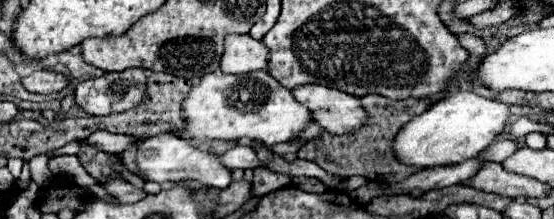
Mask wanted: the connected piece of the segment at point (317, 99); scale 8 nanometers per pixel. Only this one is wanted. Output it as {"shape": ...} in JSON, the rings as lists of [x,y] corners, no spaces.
{"shape":[[[315,84],[293,88],[291,94],[295,96],[295,100],[301,100],[303,106],[311,112],[313,122],[323,126],[331,134],[355,132],[367,120],[367,112],[361,108],[359,98],[351,94]]]}

